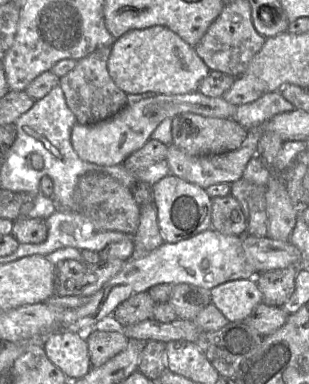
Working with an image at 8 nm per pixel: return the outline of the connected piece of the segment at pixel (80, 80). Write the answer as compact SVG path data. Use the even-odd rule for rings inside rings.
M102 47L78 61L73 70L60 78L66 103L82 125L92 125L107 120L119 113L128 104L127 94L109 75L107 63L111 47Z

